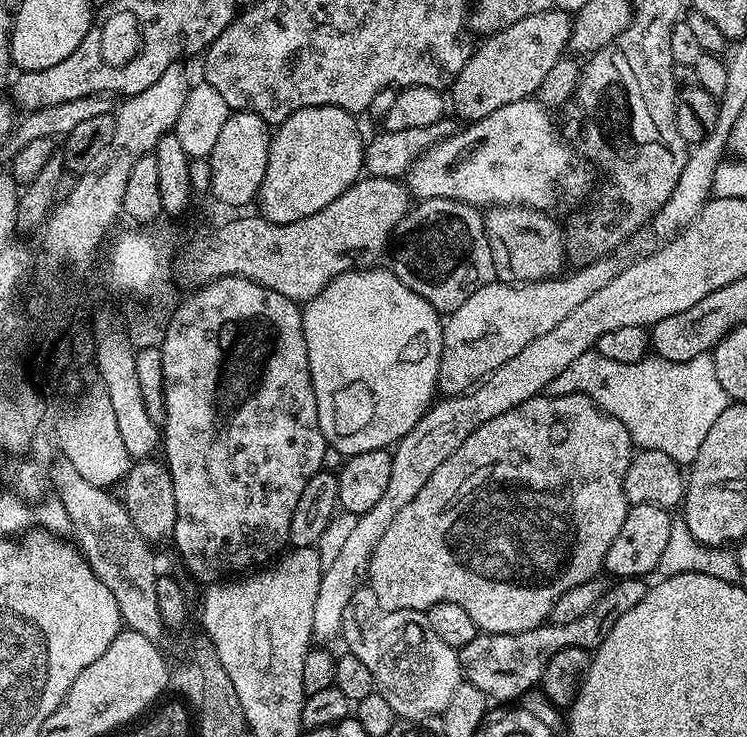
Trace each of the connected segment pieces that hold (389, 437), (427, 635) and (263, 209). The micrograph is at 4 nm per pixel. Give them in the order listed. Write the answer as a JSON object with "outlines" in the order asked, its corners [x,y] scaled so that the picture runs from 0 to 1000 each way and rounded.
{"outlines":[[[[499,361],[475,369],[461,369],[428,395],[419,407],[406,414],[407,457],[410,459],[410,475],[415,491],[415,513],[420,524],[420,540],[426,545],[426,573],[428,582],[439,600],[440,609],[446,615],[456,613],[456,620],[465,621],[474,616],[490,616],[490,611],[506,611],[507,608],[523,609],[534,602],[537,594],[554,583],[557,574],[573,560],[586,537],[589,518],[589,487],[592,486],[592,453],[594,442],[592,429],[584,423],[581,415],[541,388],[533,380],[525,366]]],[[[495,796],[478,798],[477,805],[469,811],[461,834],[458,868],[466,872],[465,883],[473,885],[495,908],[495,915],[501,915],[502,938],[509,939],[511,947],[522,953],[522,958],[527,958],[531,973],[542,977],[560,977],[594,967],[608,936],[613,936],[618,927],[612,881],[597,877],[597,871],[592,871],[592,866],[586,866],[586,860],[576,855],[572,834],[548,825],[511,833],[506,811]]],[[[420,144],[419,147],[406,147],[394,155],[388,155],[388,160],[383,160],[363,180],[364,191],[361,193],[361,204],[356,214],[356,242],[351,242],[351,252],[348,254],[348,265],[345,267],[347,292],[353,297],[367,301],[368,304],[382,304],[383,301],[399,301],[399,296],[415,296],[415,290],[426,290],[426,285],[431,285],[431,280],[442,280],[442,274],[447,274],[447,269],[452,269],[465,255],[475,250],[483,243],[487,233],[487,198],[489,186],[482,186],[482,174],[477,170],[478,159],[473,153],[448,147],[447,144]]]]}

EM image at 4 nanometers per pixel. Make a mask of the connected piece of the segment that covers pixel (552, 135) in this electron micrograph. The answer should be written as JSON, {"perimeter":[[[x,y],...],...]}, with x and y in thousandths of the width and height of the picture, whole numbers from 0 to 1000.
{"perimeter":[[[708,133],[683,138],[683,144],[672,144],[672,149],[661,149],[661,155],[651,160],[631,164],[606,185],[572,201],[546,227],[544,254],[548,262],[558,273],[608,270],[633,280],[695,280],[732,290],[743,289],[743,282],[760,282],[774,275],[787,261],[787,233],[776,224],[770,204],[744,180],[739,157],[722,136]]]}

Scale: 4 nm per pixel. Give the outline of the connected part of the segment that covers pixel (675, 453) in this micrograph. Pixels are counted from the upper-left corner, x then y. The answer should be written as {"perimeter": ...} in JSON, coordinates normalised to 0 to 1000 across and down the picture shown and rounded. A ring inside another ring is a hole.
{"perimeter":[[[794,475],[763,491],[734,521],[731,532],[735,537],[763,532],[788,537],[803,558],[838,578],[853,609],[886,611],[913,632],[925,631],[950,578],[977,547],[948,480],[924,486],[924,491],[897,491],[877,480],[854,491],[817,491],[817,486]]]}

